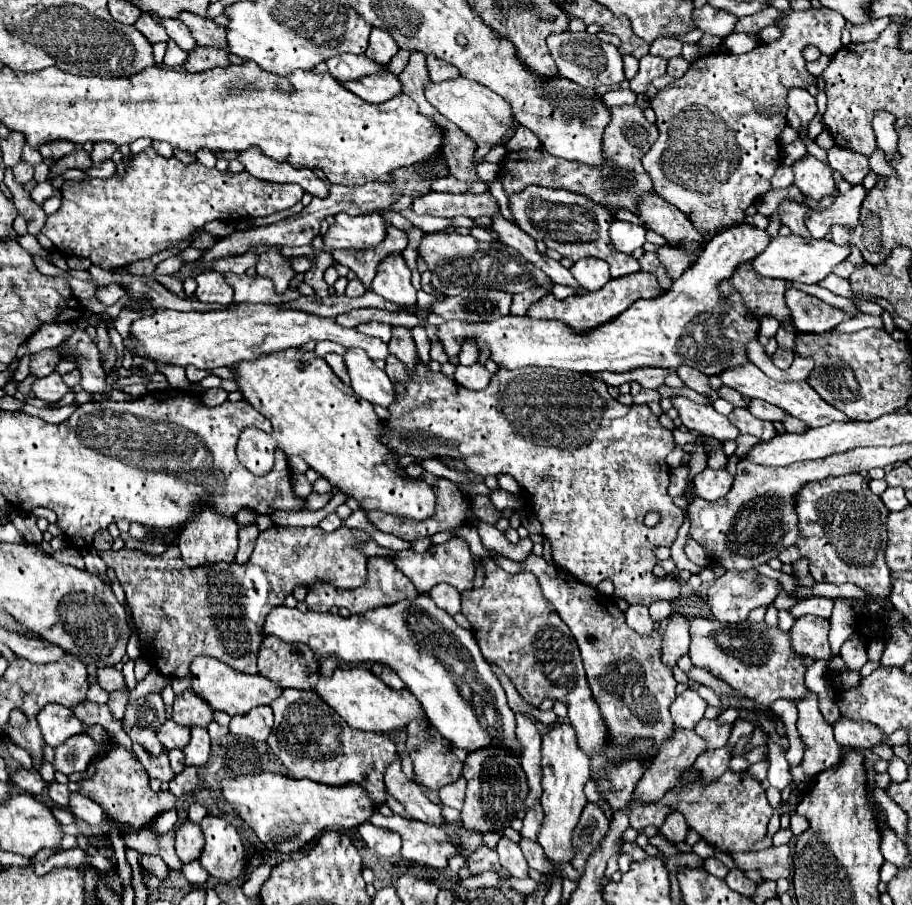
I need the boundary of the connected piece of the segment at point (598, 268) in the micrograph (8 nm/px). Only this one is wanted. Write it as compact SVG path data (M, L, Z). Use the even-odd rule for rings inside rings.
M593 257L579 259L577 263L573 263L573 267L569 271L585 291L597 291L611 279L609 265L601 259L593 259Z

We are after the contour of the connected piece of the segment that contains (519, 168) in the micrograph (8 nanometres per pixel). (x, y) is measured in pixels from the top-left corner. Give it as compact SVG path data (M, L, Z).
M623 105L623 107L611 107L611 123L607 125L603 133L603 151L607 157L605 167L587 167L575 161L559 159L549 155L545 149L537 151L519 151L519 153L507 153L501 161L499 179L503 181L503 187L509 193L521 191L531 183L553 187L553 189L567 189L573 193L587 195L595 203L613 209L613 207L625 207L633 211L635 199L641 193L653 191L651 179L647 171L641 165L641 157L649 151L649 147L657 141L659 133L653 123L649 123L643 115L643 111L637 105Z

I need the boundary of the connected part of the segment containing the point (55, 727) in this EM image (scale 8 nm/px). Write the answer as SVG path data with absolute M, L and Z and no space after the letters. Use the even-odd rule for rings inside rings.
M49 703L45 705L39 715L37 715L43 739L51 747L59 747L65 743L69 737L87 733L93 737L99 745L109 741L109 733L101 725L87 725L81 719L75 717L75 713L69 707L61 707L59 703Z

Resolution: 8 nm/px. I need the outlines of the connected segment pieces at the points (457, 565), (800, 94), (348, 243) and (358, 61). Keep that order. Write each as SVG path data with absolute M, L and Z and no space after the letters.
M453 537L441 545L431 545L425 553L415 553L413 549L405 549L405 551L397 553L395 557L387 557L387 561L391 561L397 569L401 569L411 579L411 583L415 585L415 589L419 593L427 593L437 583L449 583L457 591L465 591L465 589L471 589L471 581L475 575L473 555L471 555L467 543L457 537Z
M791 89L789 91L787 121L795 131L799 131L801 127L807 127L809 121L815 117L815 113L817 113L815 97L811 97L809 91L805 91L805 89Z
M367 213L359 217L351 215L337 215L335 225L329 227L327 235L323 237L325 251L331 249L369 249L377 247L381 239L387 235L387 225L381 215Z
M335 55L333 59L327 61L329 73L335 75L339 81L357 81L365 75L375 75L387 71L387 65L377 65L367 55Z

